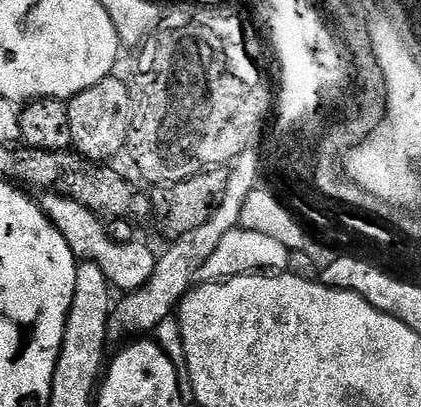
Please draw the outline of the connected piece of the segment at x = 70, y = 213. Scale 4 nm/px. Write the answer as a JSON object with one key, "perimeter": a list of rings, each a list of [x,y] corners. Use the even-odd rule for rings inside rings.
{"perimeter":[[[45,191],[40,194],[39,204],[49,222],[63,235],[63,239],[67,239],[74,255],[78,259],[95,262],[102,269],[103,275],[107,275],[114,290],[122,294],[134,293],[151,279],[151,275],[155,275],[158,254],[152,253],[144,245],[144,240],[119,243],[109,234],[106,222],[98,214],[83,207],[83,203],[75,203],[75,199],[70,197]]]}

